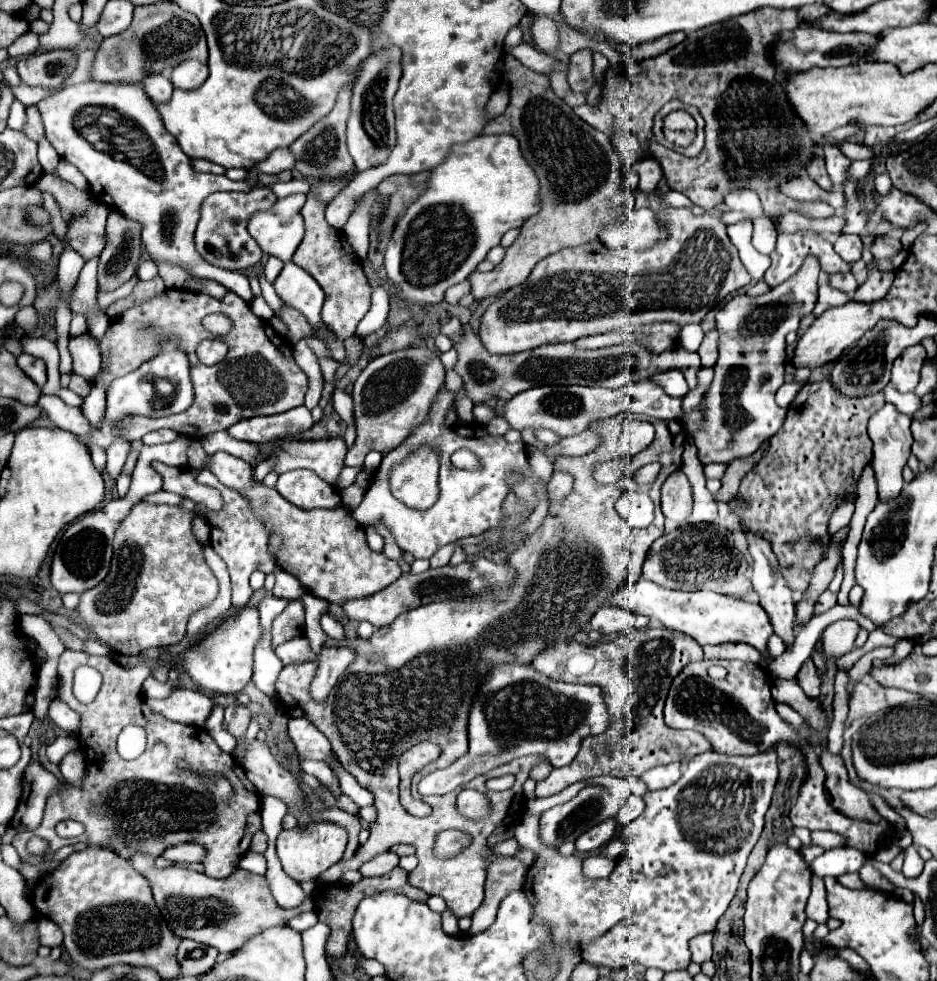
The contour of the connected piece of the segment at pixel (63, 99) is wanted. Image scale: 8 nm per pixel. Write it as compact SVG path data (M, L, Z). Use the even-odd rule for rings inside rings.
M75 84L53 92L49 98L41 100L37 108L41 112L45 136L55 146L61 158L71 160L81 170L81 174L89 182L93 198L121 210L127 218L143 224L143 244L153 262L181 266L197 278L221 282L223 286L239 294L245 302L253 300L249 278L243 272L213 268L211 264L207 264L207 260L203 260L203 256L199 256L193 244L193 232L199 220L201 202L217 190L247 192L251 190L251 184L233 182L227 176L195 172L191 168L191 158L187 158L177 140L165 130L155 104L137 84ZM85 106L113 108L121 116L131 120L131 124L87 124L81 132L81 128L77 128L75 124L75 118ZM135 146L149 148L149 176L141 168L137 168L135 162L127 164L127 160L131 160L127 152L135 150Z

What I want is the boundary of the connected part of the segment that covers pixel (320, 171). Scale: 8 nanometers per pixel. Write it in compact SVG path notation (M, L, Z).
M343 88L335 108L331 110L331 114L325 116L323 120L319 120L309 132L305 132L299 140L295 140L289 146L289 150L295 156L295 170L303 178L309 178L309 180L335 180L335 178L343 178L343 176L353 174L355 166L353 166L353 160L347 152L347 144L345 144L345 126L347 126L347 118L349 118L349 100L351 100L351 90Z

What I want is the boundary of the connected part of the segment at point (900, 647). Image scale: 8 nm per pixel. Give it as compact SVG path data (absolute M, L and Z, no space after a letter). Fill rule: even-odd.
M899 640L895 646L893 646L893 656L889 658L889 660L885 660L885 662L899 662L899 660L903 660L905 656L907 656L907 652L911 652L911 646L913 646L913 642L911 640Z

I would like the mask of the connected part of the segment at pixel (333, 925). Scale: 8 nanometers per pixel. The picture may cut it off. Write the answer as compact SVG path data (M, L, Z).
M395 868L391 870L389 874L385 876L379 876L379 878L363 878L359 884L349 884L349 886L343 886L343 884L319 884L317 886L317 892L315 892L315 910L317 910L317 916L321 922L327 922L329 928L331 928L331 940L327 942L327 954L335 960L341 960L347 952L347 942L349 942L349 936L351 936L351 920L353 920L353 914L355 914L355 908L357 904L365 898L365 896L373 896L373 894L379 894L383 890L393 890L393 892L399 892L407 898L413 898L417 902L427 902L427 894L415 886L409 884L407 880L407 872L403 868Z

